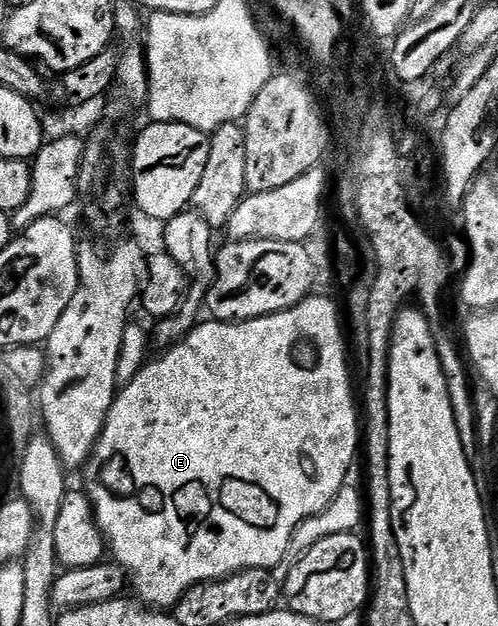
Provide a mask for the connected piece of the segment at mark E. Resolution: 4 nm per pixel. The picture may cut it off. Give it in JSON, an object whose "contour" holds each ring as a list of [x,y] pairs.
{"contour":[[[312,294],[289,310],[252,320],[224,322],[211,318],[208,321],[208,324],[196,323],[179,343],[172,344],[155,361],[144,363],[141,371],[116,391],[99,441],[81,472],[87,483],[85,495],[95,511],[95,523],[103,533],[110,559],[123,569],[130,587],[131,584],[135,587],[134,595],[156,610],[174,609],[179,599],[198,584],[223,580],[234,572],[250,568],[274,570],[281,558],[287,556],[295,527],[325,510],[348,483],[347,471],[355,460],[355,451],[361,448],[361,416],[357,411],[356,393],[355,396],[351,393],[343,328],[339,325],[339,312],[329,297]]]}

